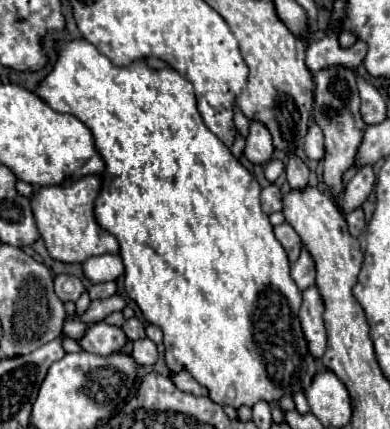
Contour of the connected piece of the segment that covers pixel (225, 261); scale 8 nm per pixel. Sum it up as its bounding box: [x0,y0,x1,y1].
[39,39,317,409]

